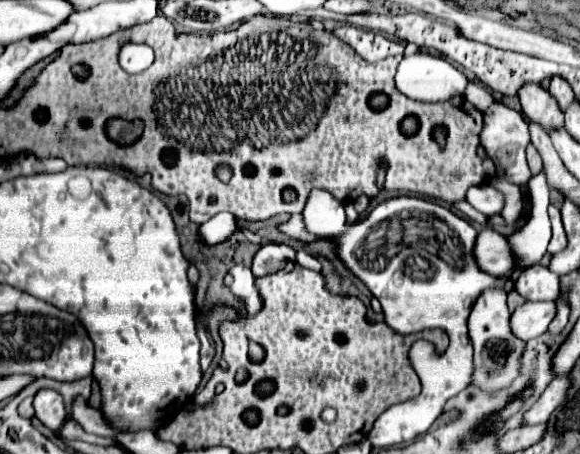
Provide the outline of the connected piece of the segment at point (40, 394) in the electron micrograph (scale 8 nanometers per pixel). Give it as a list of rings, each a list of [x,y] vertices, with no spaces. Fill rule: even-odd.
[[[40,388],[36,392],[34,410],[36,410],[36,418],[50,430],[56,430],[64,422],[64,416],[66,416],[62,396],[52,388]]]

